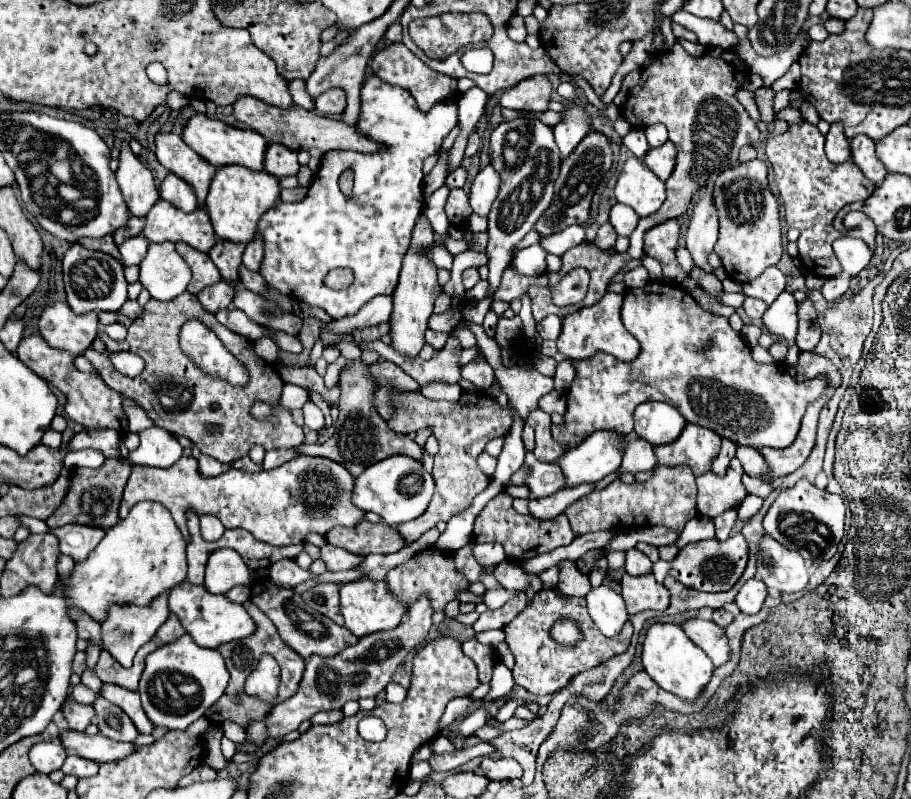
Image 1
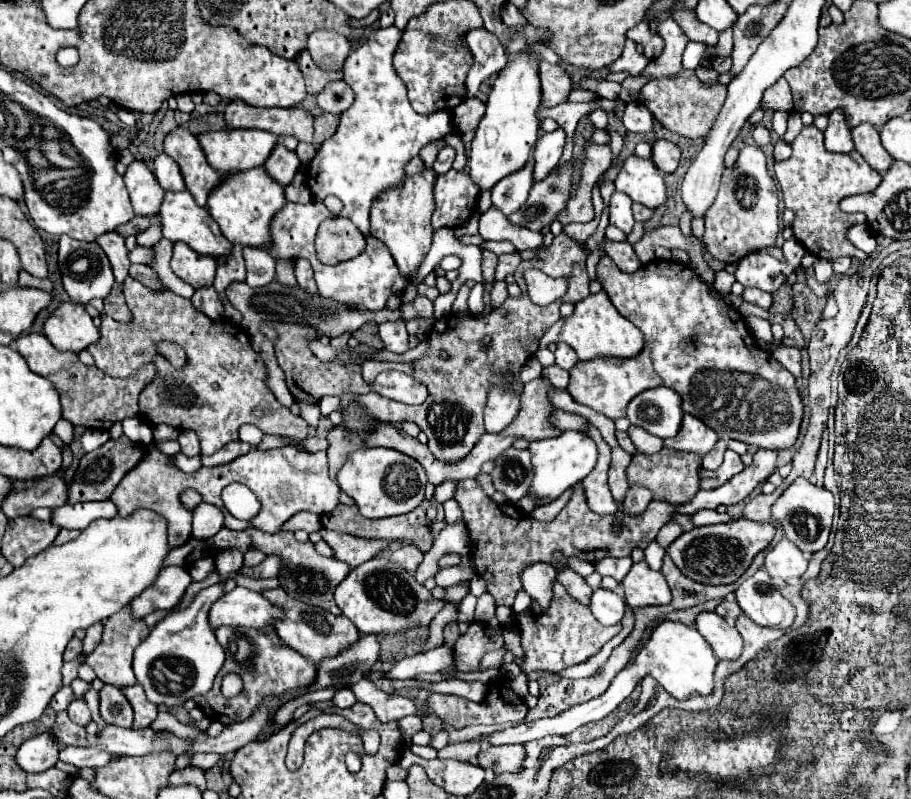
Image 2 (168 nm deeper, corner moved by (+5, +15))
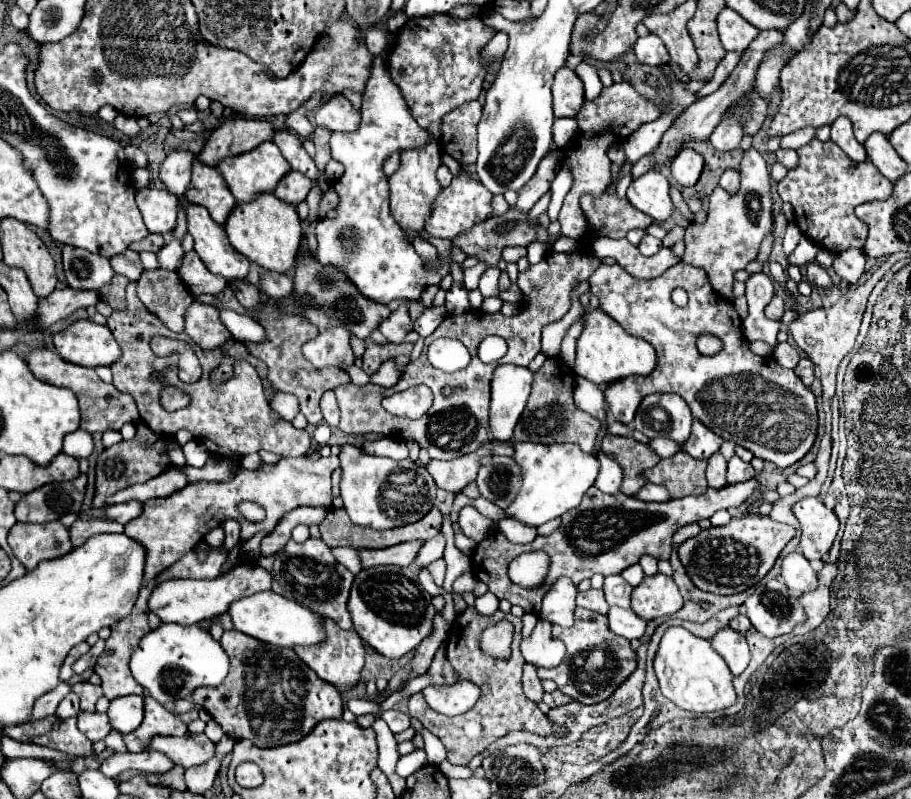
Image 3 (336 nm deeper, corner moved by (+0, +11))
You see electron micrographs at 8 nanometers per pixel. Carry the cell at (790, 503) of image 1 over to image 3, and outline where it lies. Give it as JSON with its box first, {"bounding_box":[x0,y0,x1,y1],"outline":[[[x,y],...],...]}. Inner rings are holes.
{"bounding_box":[793,497,839,559],"outline":[[[805,497],[793,507],[795,517],[801,523],[801,545],[799,551],[809,559],[823,559],[831,549],[835,535],[839,531],[837,515],[823,505],[817,497]]]}

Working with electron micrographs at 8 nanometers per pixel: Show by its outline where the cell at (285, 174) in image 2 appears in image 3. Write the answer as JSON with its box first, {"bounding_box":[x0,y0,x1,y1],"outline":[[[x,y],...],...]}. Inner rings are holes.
{"bounding_box":[275,171,313,205],"outline":[[[291,171],[287,173],[287,177],[283,177],[283,183],[279,183],[279,189],[275,189],[275,197],[279,197],[289,205],[299,205],[301,201],[305,201],[311,187],[313,187],[311,179],[307,179],[299,171]]]}

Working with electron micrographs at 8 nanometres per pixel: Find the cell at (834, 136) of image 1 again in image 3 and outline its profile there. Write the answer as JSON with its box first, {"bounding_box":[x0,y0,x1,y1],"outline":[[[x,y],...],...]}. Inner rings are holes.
{"bounding_box":[831,117,867,163],"outline":[[[839,117],[839,119],[831,125],[831,141],[835,141],[855,163],[867,161],[865,147],[855,141],[853,127],[851,127],[851,121],[849,121],[847,117]]]}

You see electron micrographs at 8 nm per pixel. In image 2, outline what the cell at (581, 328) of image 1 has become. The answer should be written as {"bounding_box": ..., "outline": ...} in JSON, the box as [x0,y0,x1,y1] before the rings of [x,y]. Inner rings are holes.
{"bounding_box":[540,289,644,361],"outline":[[[604,289],[596,295],[588,295],[586,299],[578,301],[574,305],[574,313],[570,317],[560,317],[542,337],[540,341],[542,345],[550,345],[550,343],[566,343],[570,345],[578,359],[586,361],[586,359],[594,359],[594,357],[634,357],[642,345],[644,345],[644,337],[642,331],[636,329],[634,323],[630,323],[628,319],[624,319],[616,307],[612,305],[612,301],[608,299],[608,295],[604,293]]]}

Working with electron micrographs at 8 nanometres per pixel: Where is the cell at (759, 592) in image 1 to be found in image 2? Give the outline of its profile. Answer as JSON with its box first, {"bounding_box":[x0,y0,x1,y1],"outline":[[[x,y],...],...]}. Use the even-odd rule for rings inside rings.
{"bounding_box":[734,569,796,629],"outline":[[[758,569],[752,577],[744,579],[734,595],[744,615],[758,625],[786,629],[796,617],[794,607],[772,585],[772,579],[764,569]]]}

